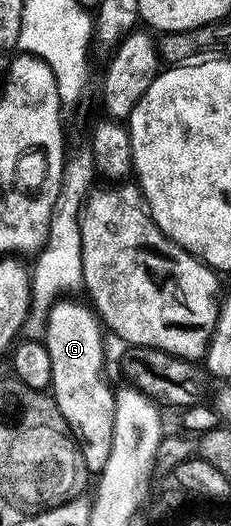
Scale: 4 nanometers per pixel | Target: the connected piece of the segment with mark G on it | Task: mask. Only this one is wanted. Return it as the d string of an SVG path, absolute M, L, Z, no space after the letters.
M61 300L52 307L42 341L50 352L52 399L58 404L66 424L72 429L83 469L98 472L106 468L106 460L110 460L110 444L114 440L116 395L113 387L108 387L108 382L104 379L106 334L102 323L91 305L83 301L72 301L76 300Z

